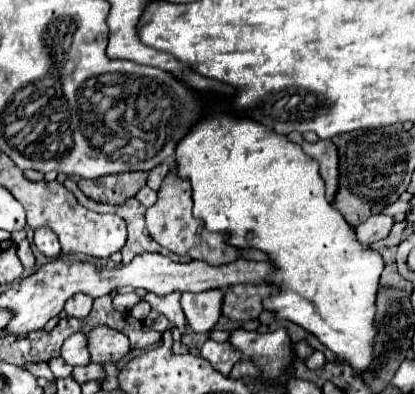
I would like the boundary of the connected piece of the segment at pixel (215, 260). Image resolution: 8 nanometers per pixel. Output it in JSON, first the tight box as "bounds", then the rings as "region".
{"bounds":[146,174,238,266],"region":[[[168,174],[162,182],[162,188],[158,192],[158,202],[156,206],[146,210],[146,224],[148,230],[152,232],[152,238],[166,250],[178,254],[178,256],[188,256],[192,260],[204,260],[210,266],[220,266],[228,264],[238,258],[238,250],[226,244],[224,234],[212,234],[204,228],[204,222],[192,216],[192,192],[190,184],[186,180],[180,180],[176,174]]]}

